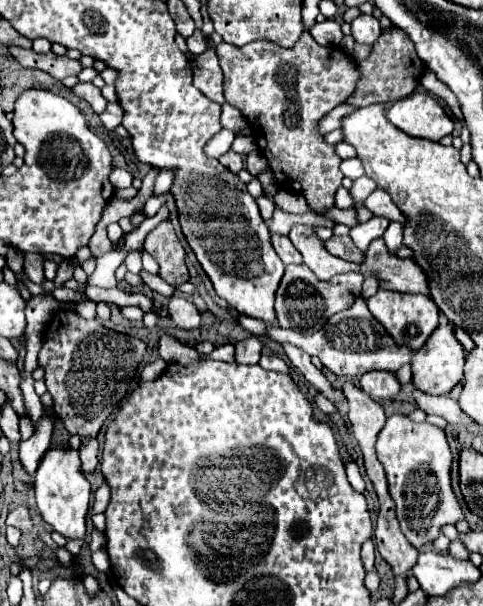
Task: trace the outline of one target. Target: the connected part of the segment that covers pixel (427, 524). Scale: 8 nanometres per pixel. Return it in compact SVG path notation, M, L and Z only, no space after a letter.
M395 413L387 417L387 423L377 437L377 457L385 467L401 531L415 549L431 543L439 535L441 525L463 519L461 505L451 489L453 457L443 429L431 423L415 423L407 415Z

